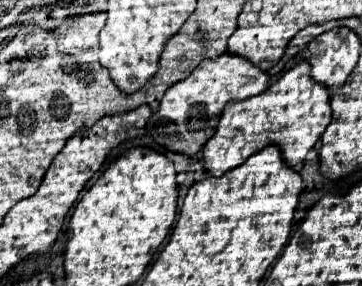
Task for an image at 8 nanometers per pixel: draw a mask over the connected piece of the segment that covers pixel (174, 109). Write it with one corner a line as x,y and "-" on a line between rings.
224,52
218,58
204,58
184,82
176,82
170,86
160,102
158,112
152,114
150,122
146,124
148,134
164,146
174,152
194,156
202,150
202,146
208,142
210,136
214,136
220,114
226,104
240,102
250,96
256,96
268,88
268,76
264,70
256,68
246,58
240,58
236,54

